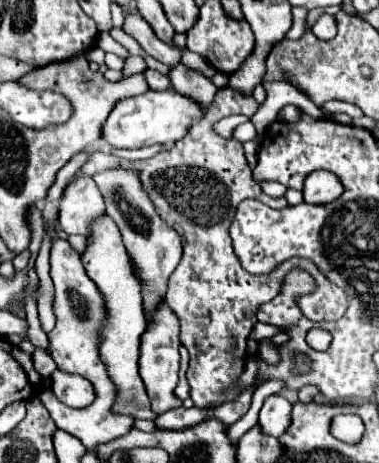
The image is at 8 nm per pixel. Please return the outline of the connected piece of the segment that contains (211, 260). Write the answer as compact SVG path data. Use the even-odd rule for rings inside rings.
M219 87L211 107L207 109L207 115L201 121L197 121L189 129L189 135L185 139L177 141L171 149L161 151L155 157L145 159L145 161L125 161L125 159L117 159L113 155L95 151L95 153L91 153L91 159L77 171L77 175L83 173L87 177L93 177L95 173L111 169L111 167L133 167L133 169L137 169L141 175L143 189L153 199L157 213L173 229L177 229L181 239L185 241L183 243L183 257L181 257L175 273L169 279L167 303L173 309L173 313L177 313L177 317L179 317L179 327L181 327L179 339L181 339L181 345L187 347L187 351L191 355L187 379L191 385L191 399L197 407L207 407L213 403L227 403L227 401L233 401L241 393L239 389L231 389L229 385L237 383L239 375L243 373L245 353L247 353L247 337L249 337L253 325L257 323L255 311L261 303L271 301L273 295L279 293L283 275L295 267L293 259L287 259L285 263L281 263L281 267L277 267L277 271L271 271L269 275L251 275L237 261L231 239L229 239L229 225L233 221L233 213L243 199L259 199L273 209L283 209L287 205L285 197L277 197L277 199L269 197L253 181L251 167L249 167L245 153L243 153L243 143L237 139L223 139L213 131L213 123L217 123L219 119L235 115L235 113L255 113L257 109L259 109L259 105L251 95L245 95L233 87ZM229 389L231 389L231 397L225 397L225 391L229 391Z

